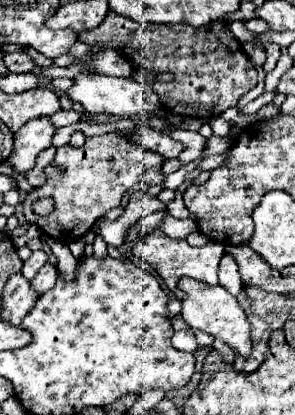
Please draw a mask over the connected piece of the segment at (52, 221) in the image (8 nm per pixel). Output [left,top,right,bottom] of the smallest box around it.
[23,132,161,242]

